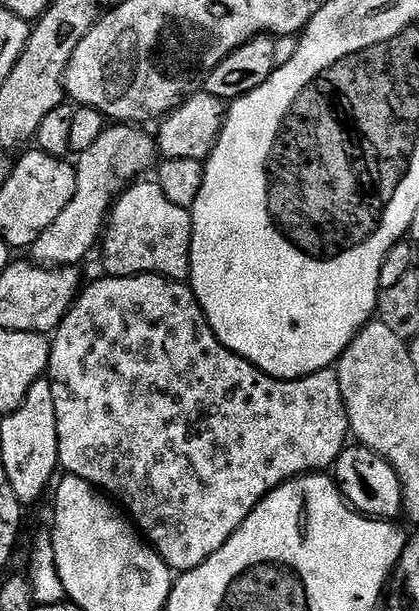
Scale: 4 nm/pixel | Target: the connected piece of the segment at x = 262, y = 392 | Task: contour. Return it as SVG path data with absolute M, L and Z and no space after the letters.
M130 275L129 277L102 277L96 283L91 283L82 288L79 292L79 298L68 311L67 316L61 321L61 325L53 333L50 340L51 356L47 362L46 378L51 380L51 388L53 389L53 401L57 409L57 437L59 438L59 465L60 468L68 475L76 475L81 477L87 483L92 483L98 490L106 493L126 514L129 516L132 524L141 532L144 539L155 548L157 554L160 555L171 568L172 572L182 573L191 571L194 567L200 567L205 560L213 557L213 553L217 553L217 549L221 549L221 545L225 545L225 541L229 541L229 537L238 527L245 521L245 517L249 517L249 513L253 513L255 506L265 498L273 489L277 489L282 483L287 483L291 479L298 479L300 475L310 475L312 473L323 473L328 469L334 468L335 461L342 453L344 447L349 443L349 432L351 426L347 420L347 410L345 409L345 401L341 397L341 385L339 384L339 372L335 369L318 371L312 375L307 375L304 379L275 379L272 375L266 375L265 372L257 370L249 361L245 361L239 355L232 353L224 343L215 334L210 325L207 324L207 318L203 315L201 305L195 300L195 293L191 290L186 282L178 279L166 279L164 275Z

